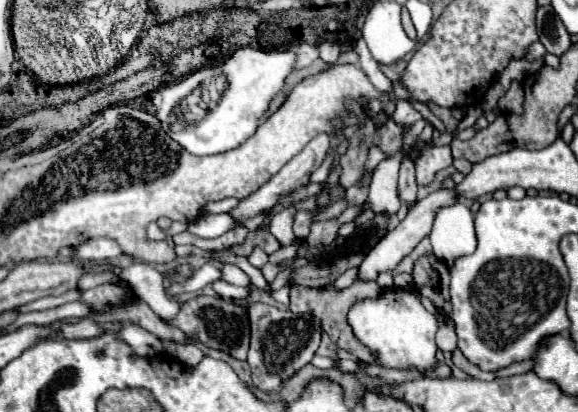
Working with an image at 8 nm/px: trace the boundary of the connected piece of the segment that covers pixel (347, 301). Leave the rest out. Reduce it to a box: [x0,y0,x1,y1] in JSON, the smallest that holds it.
[291,280,381,362]

